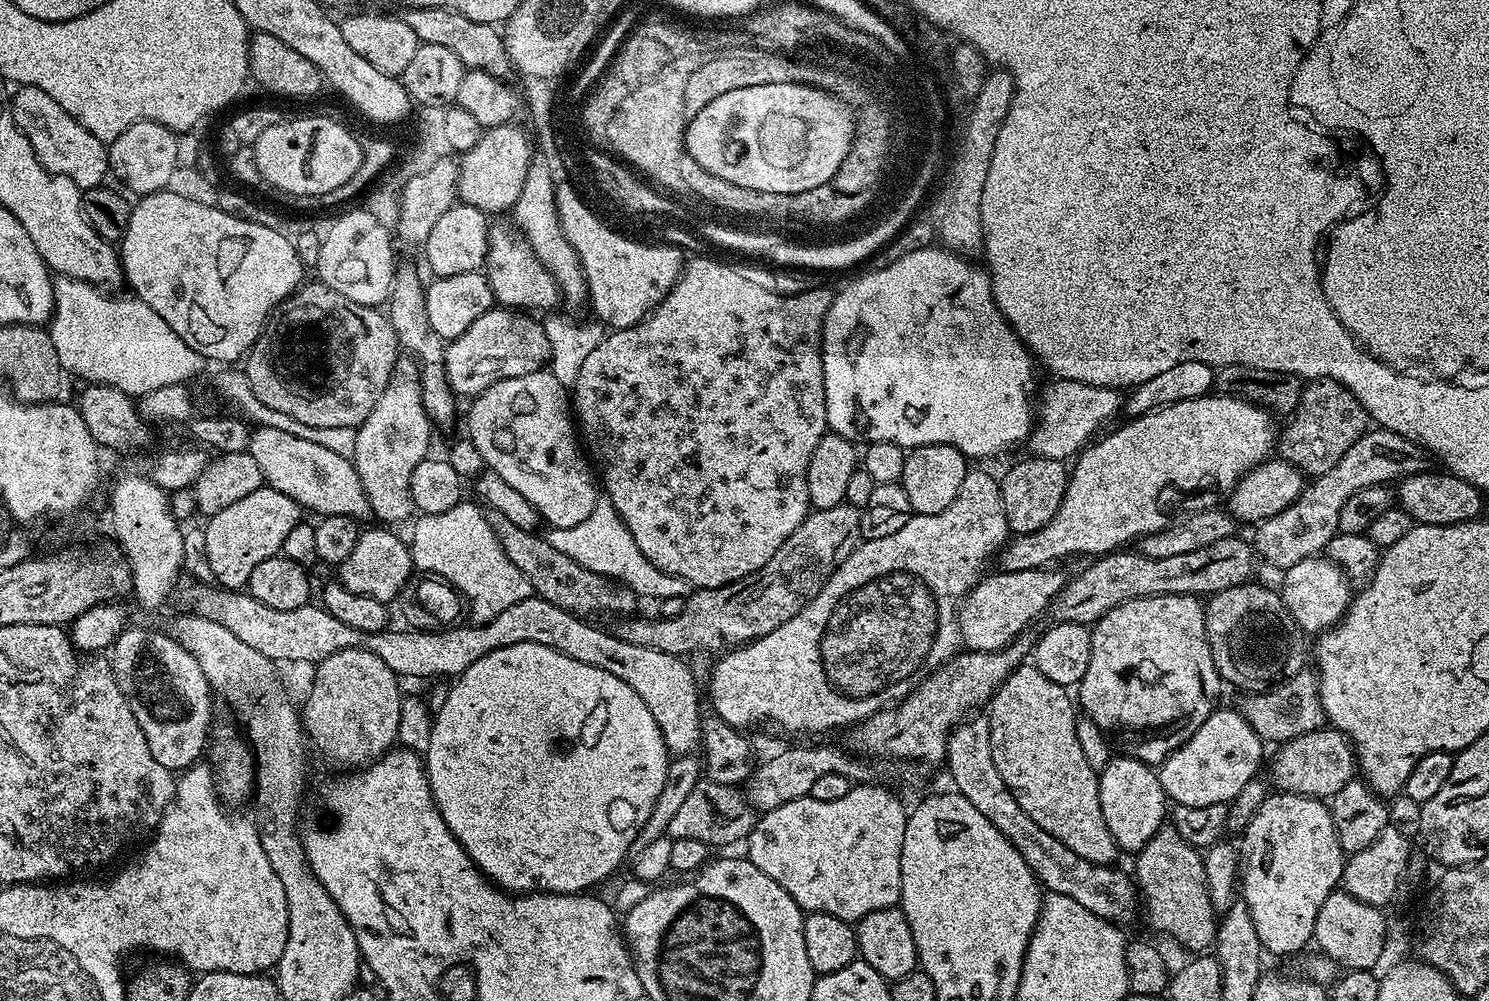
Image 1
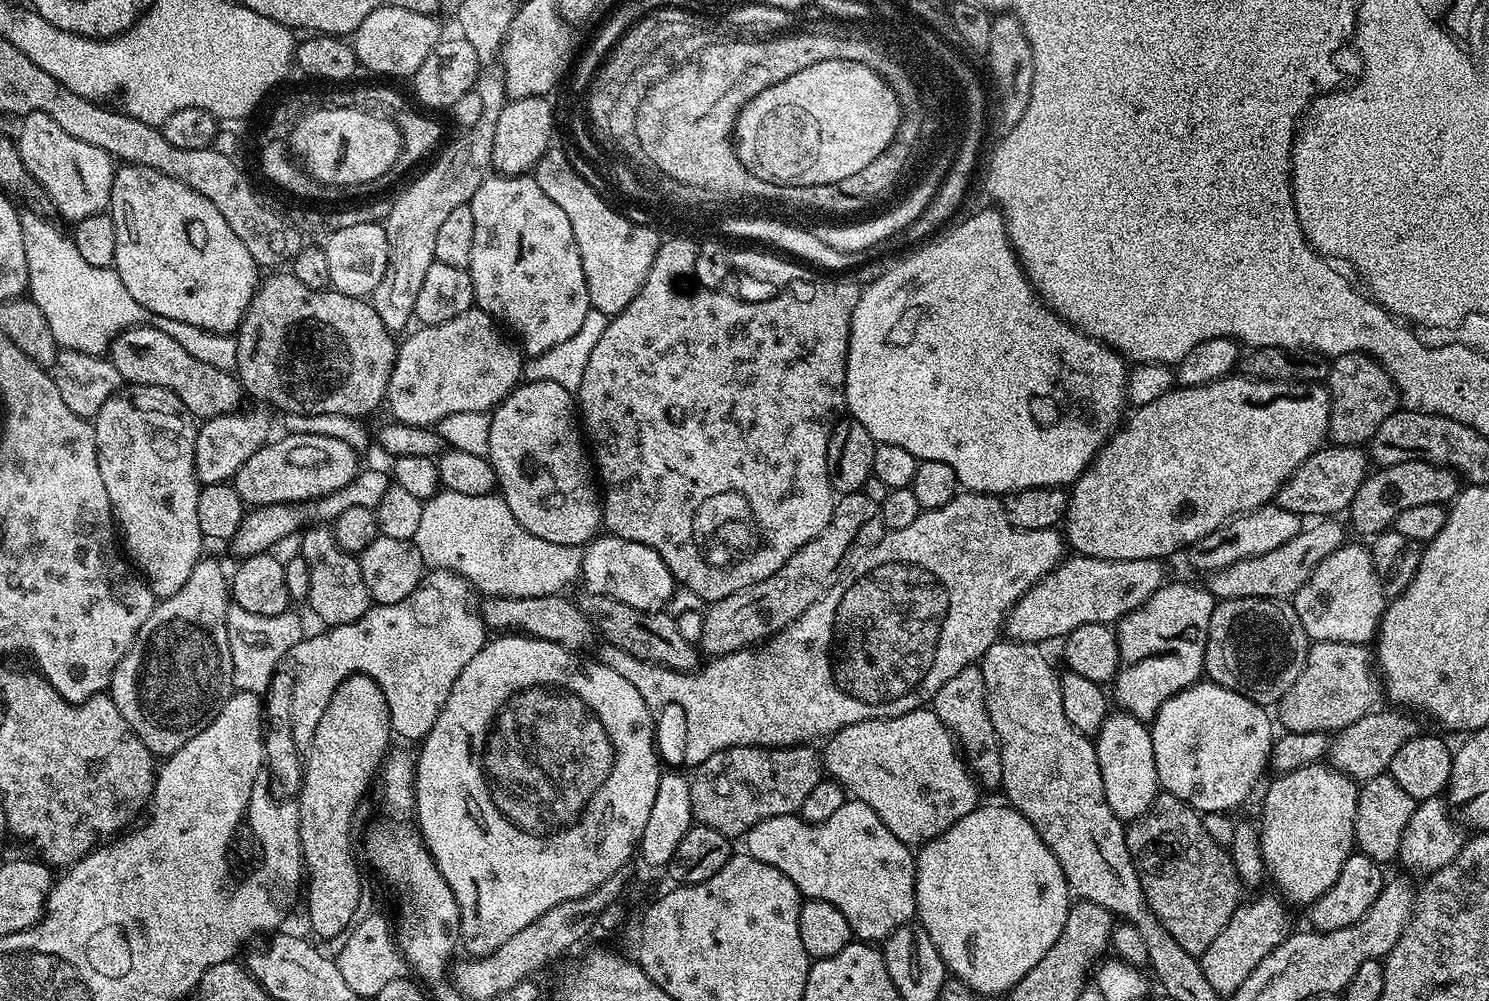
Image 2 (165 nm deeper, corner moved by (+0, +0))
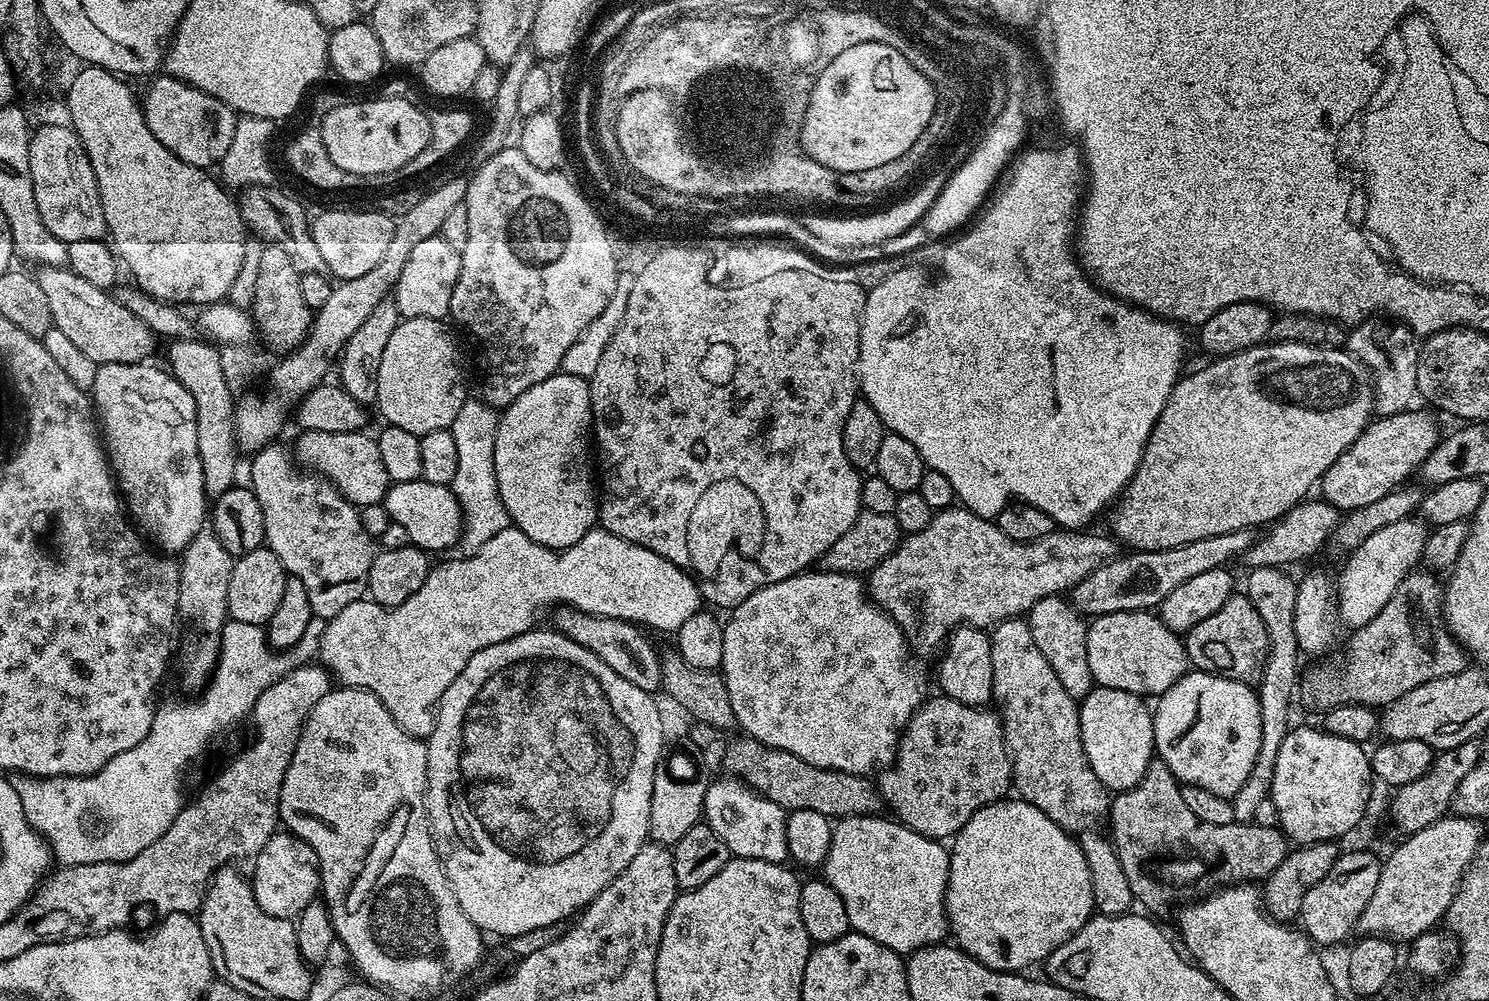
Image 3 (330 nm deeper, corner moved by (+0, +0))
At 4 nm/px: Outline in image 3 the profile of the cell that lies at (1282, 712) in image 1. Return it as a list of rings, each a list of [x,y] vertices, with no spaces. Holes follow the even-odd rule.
[[[1420,571],[1409,572],[1390,602],[1366,626],[1349,635],[1352,637],[1345,642],[1340,656],[1329,655],[1303,669],[1298,681],[1299,699],[1319,710],[1343,704],[1365,704],[1380,710],[1402,698],[1402,694],[1410,694],[1422,682],[1453,676],[1466,667],[1466,653],[1444,622],[1441,581],[1436,581],[1431,571]]]

